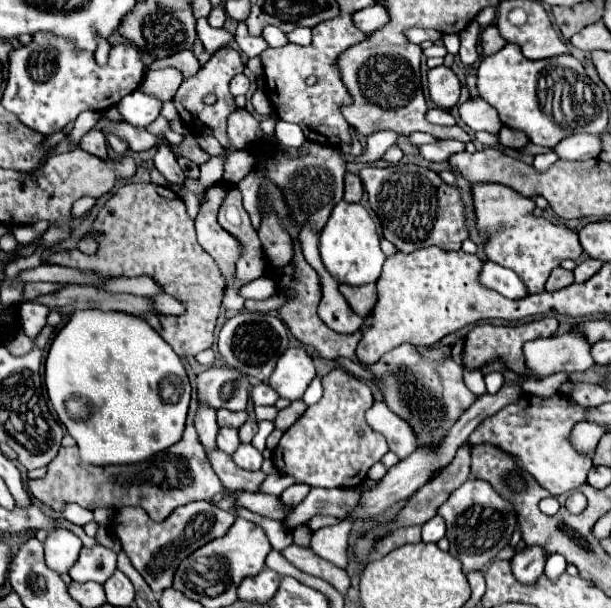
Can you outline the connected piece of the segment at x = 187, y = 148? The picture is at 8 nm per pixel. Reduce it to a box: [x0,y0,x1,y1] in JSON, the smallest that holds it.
[173,133,211,165]

